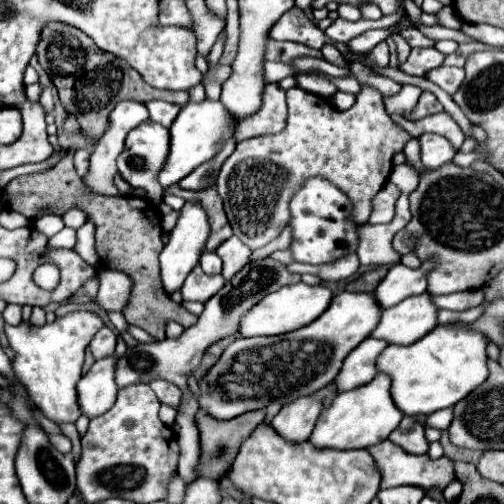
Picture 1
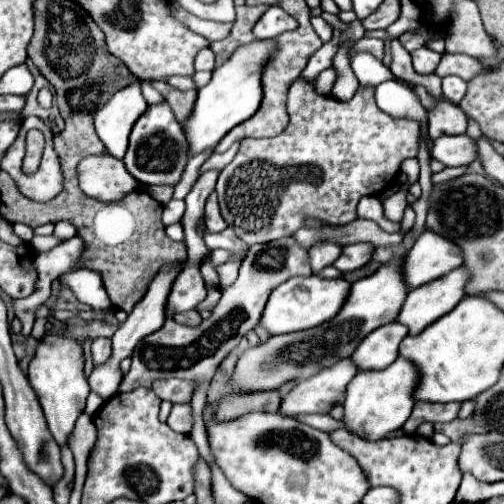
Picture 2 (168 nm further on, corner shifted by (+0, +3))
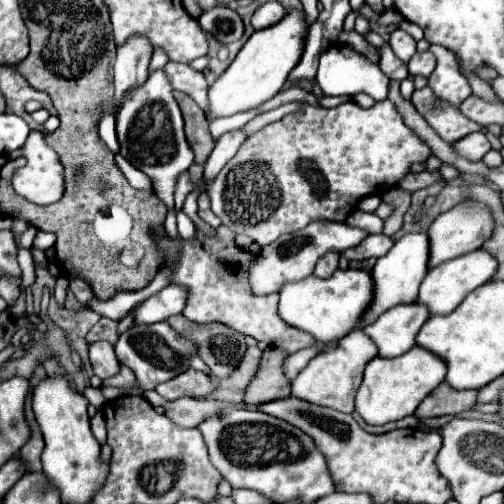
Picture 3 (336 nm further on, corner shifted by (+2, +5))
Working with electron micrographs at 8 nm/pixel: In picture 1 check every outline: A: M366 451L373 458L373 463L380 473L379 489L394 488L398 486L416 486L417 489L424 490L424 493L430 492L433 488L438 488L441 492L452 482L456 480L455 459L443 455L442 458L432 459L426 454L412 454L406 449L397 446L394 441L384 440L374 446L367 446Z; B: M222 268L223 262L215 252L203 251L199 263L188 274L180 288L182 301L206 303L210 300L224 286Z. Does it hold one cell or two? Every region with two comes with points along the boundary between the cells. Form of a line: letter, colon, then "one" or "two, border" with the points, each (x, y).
A: one
B: two, border (199, 264), (201, 269), (207, 274), (220, 273)

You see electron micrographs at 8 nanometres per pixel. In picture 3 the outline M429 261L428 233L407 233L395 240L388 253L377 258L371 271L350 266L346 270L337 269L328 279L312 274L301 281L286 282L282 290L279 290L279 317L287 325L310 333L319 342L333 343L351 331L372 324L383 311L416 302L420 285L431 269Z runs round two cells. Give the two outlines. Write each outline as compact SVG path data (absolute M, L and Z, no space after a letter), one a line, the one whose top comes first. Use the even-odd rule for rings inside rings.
M427 232L407 233L404 237L395 240L390 251L376 260L371 269L374 281L374 300L363 317L363 326L372 324L375 319L397 305L416 302L419 288L426 278L430 266L430 238Z
M350 266L349 269L337 269L332 277L321 279L312 274L302 278L301 281L286 282L279 290L279 317L296 329L301 329L305 333L310 333L315 340L326 343L348 335L351 331L362 329L363 317L372 305L374 300L374 281L371 271L359 269L358 266Z

